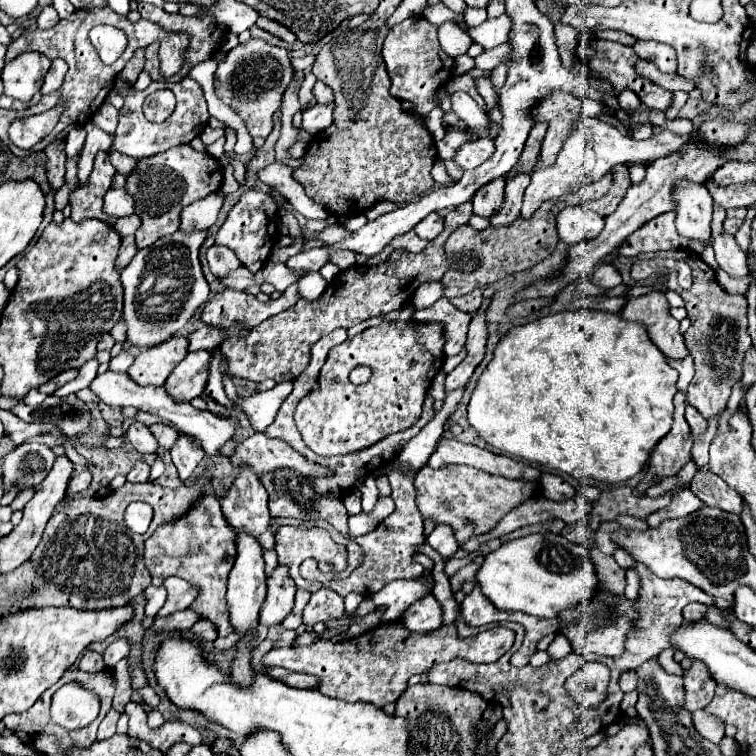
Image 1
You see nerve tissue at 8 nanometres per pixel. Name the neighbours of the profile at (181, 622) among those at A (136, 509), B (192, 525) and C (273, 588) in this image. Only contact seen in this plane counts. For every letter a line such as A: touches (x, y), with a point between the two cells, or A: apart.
A: apart
B: touches (197, 611)
C: apart

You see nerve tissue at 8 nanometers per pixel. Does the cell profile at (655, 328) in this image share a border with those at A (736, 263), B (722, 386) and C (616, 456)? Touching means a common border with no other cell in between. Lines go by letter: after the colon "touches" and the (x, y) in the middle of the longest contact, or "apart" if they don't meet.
A: apart
B: touches (686, 346)
C: touches (647, 334)

